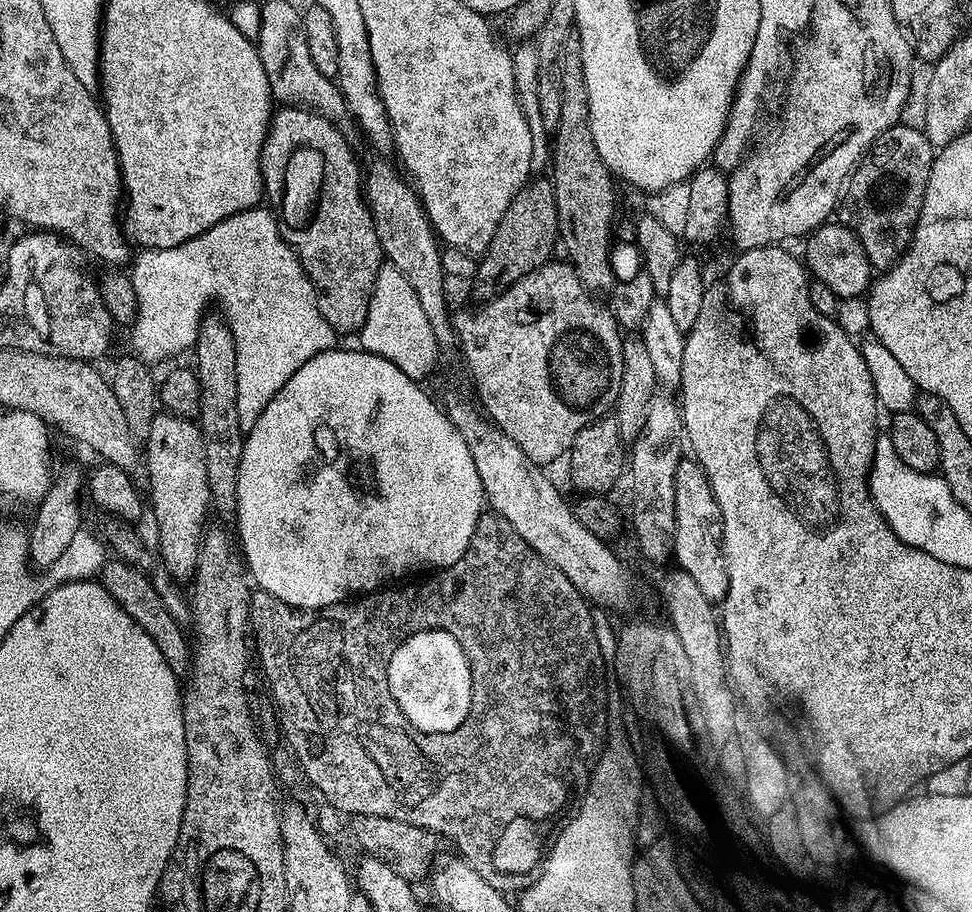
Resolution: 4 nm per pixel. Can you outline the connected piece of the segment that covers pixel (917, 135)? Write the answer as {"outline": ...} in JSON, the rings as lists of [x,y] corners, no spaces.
{"outline":[[[901,122],[892,128],[887,128],[872,143],[871,151],[860,161],[856,171],[849,176],[838,205],[838,220],[856,235],[858,242],[862,242],[862,250],[866,250],[866,258],[872,264],[873,269],[893,268],[908,251],[908,243],[912,240],[922,210],[933,155],[934,149],[928,140],[928,135],[919,127],[911,128],[907,122]]]}

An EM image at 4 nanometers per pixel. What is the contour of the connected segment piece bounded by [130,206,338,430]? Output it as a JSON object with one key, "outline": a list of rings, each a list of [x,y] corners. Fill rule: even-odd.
{"outline":[[[267,207],[248,208],[227,216],[222,222],[210,226],[210,230],[178,246],[149,248],[141,253],[130,266],[131,281],[137,294],[136,320],[130,325],[131,351],[141,360],[153,362],[168,360],[178,355],[183,348],[191,349],[196,343],[200,321],[209,311],[208,303],[217,300],[236,347],[238,418],[241,429],[247,430],[254,426],[258,414],[262,414],[270,398],[274,398],[274,394],[286,386],[294,370],[310,362],[310,358],[337,347],[338,333],[332,329],[330,322],[326,322],[326,318],[322,318],[322,310],[316,301],[316,288],[304,273],[296,249],[284,241],[277,217]]]}

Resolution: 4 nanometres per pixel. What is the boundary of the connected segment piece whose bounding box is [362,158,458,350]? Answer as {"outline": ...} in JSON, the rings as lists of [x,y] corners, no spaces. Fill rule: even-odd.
{"outline":[[[388,158],[376,159],[380,160],[370,161],[368,168],[366,164],[366,171],[362,176],[362,191],[367,206],[372,211],[372,221],[382,250],[385,257],[406,276],[407,281],[417,291],[419,305],[430,320],[438,348],[455,349],[458,341],[456,330],[452,326],[453,313],[448,312],[448,300],[444,297],[446,277],[440,262],[442,248],[438,237],[432,230],[432,223],[424,212],[424,205],[420,203],[415,188],[401,175],[397,165],[392,165]]]}

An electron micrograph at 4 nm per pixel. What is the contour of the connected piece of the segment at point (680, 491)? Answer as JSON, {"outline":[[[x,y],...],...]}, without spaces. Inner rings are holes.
{"outline":[[[694,458],[681,459],[674,474],[674,514],[676,528],[672,531],[672,552],[675,563],[698,585],[698,590],[713,602],[723,601],[728,593],[728,571],[724,561],[722,522],[714,490],[708,475]]]}

